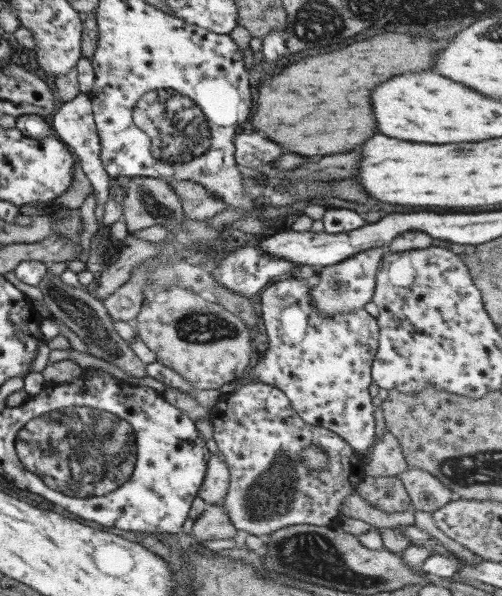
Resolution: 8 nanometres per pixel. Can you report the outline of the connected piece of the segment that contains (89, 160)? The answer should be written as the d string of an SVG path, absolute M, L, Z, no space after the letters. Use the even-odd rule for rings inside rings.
M80 92L73 100L64 102L58 110L55 110L53 114L53 130L57 133L56 136L78 156L78 161L92 184L96 202L105 206L105 203L109 200L109 180L111 180L112 176L109 176L101 160L102 146L99 142L93 118L90 94Z

